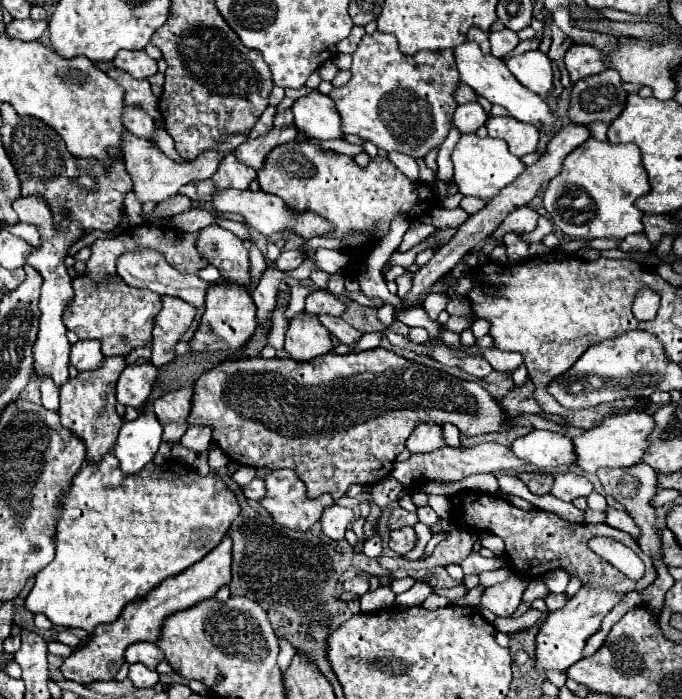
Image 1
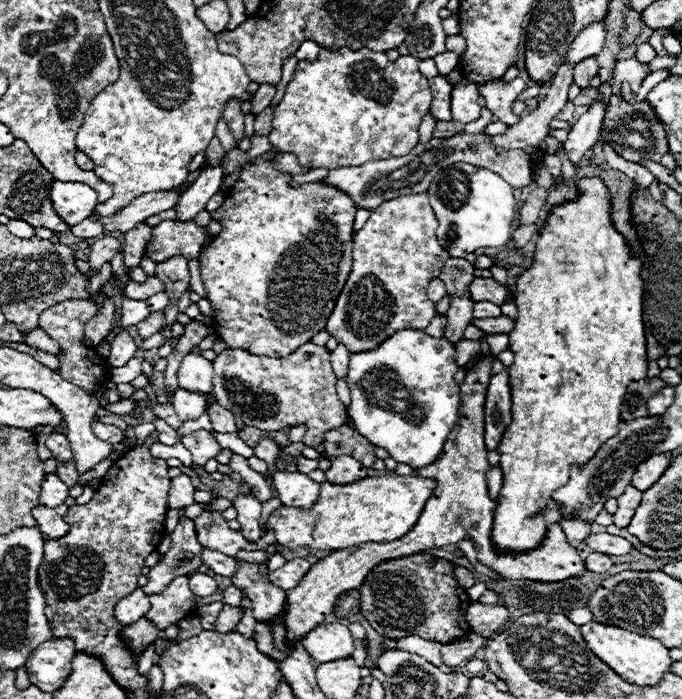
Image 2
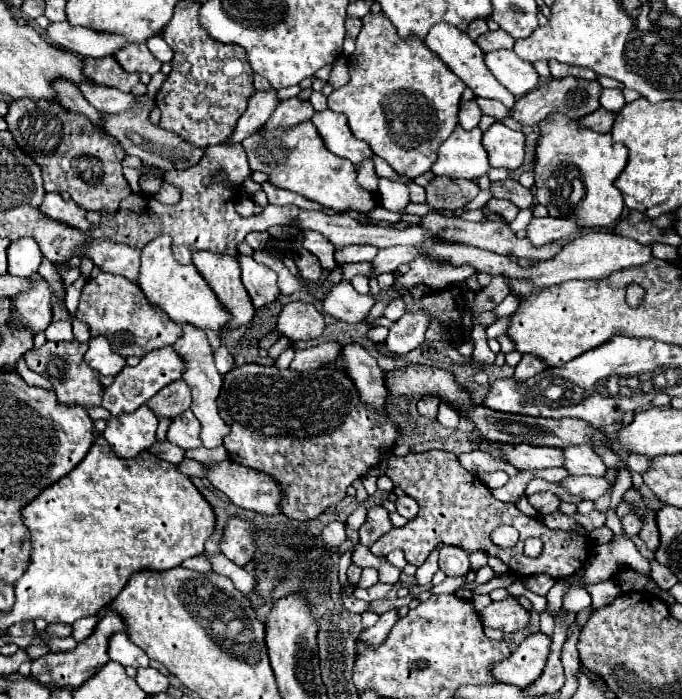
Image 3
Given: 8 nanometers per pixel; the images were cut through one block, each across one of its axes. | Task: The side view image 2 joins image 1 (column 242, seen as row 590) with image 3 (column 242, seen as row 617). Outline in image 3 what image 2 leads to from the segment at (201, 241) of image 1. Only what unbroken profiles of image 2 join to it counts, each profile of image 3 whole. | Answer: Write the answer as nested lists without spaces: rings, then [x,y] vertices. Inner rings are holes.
[[[238,254],[236,260],[242,270],[242,284],[248,290],[252,304],[256,308],[270,304],[272,300],[276,300],[280,296],[280,290],[276,284],[276,272],[272,268],[268,268],[266,264],[260,264],[254,258],[248,258],[244,254]]]

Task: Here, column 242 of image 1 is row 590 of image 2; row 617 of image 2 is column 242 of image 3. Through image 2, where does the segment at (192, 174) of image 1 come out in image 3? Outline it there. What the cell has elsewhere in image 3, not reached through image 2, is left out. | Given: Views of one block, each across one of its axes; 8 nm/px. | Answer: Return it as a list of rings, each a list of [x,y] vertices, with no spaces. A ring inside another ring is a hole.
[[[272,90],[272,92],[256,92],[248,100],[248,108],[240,116],[240,120],[238,120],[238,124],[236,124],[232,136],[228,138],[226,144],[242,144],[242,140],[246,140],[254,132],[258,132],[266,124],[266,120],[270,118],[270,114],[274,112],[276,104],[278,104],[276,90]]]

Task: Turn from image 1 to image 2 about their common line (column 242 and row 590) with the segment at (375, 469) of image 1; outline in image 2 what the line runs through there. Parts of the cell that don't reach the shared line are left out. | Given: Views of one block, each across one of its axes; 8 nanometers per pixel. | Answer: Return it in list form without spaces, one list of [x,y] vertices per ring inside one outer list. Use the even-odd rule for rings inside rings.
[[[412,554],[406,558],[384,560],[376,568],[372,568],[372,572],[364,578],[360,586],[360,612],[370,622],[370,626],[384,638],[396,640],[406,636],[420,636],[424,640],[450,644],[470,634],[470,626],[466,622],[466,608],[470,604],[470,598],[466,590],[458,586],[452,562],[448,562],[446,558],[438,558],[438,562],[430,566],[432,558],[434,556],[430,554]]]

